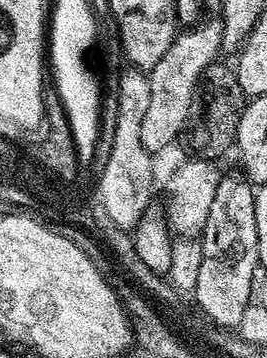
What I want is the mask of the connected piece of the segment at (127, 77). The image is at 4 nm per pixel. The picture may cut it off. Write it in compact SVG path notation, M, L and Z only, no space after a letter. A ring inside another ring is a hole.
M136 68L126 69L126 74L117 82L118 124L115 127L114 143L110 159L100 176L104 179L104 195L110 214L116 218L114 224L120 229L132 231L137 222L150 209L149 197L153 190L154 155L143 144L143 115L151 101L151 84L148 77Z

